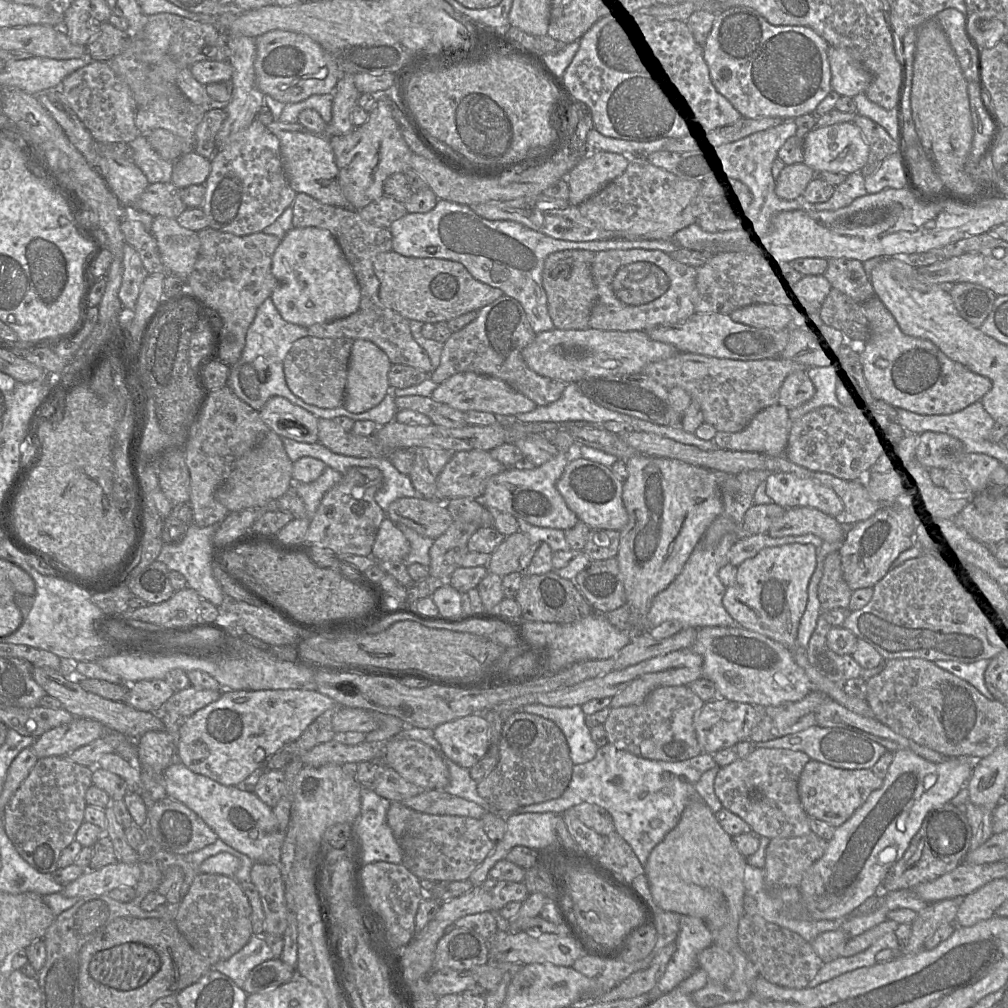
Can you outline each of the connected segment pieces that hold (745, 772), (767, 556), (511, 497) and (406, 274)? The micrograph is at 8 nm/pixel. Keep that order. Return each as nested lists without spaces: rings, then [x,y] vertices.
[[[756,748],[746,758],[721,767],[715,777],[715,794],[724,808],[747,822],[758,836],[790,838],[812,832],[798,793],[801,772],[810,757],[803,751]]]
[[[784,544],[764,548],[737,567],[736,582],[726,588],[723,606],[740,627],[763,634],[788,648],[795,662],[804,670],[812,690],[826,694],[857,714],[873,717],[866,699],[848,695],[841,683],[820,674],[809,663],[806,650],[797,641],[800,619],[807,605],[808,585],[815,567],[816,548],[812,544]]]
[[[558,430],[551,434],[551,442],[557,448],[556,456],[533,470],[505,468],[500,473],[493,475],[487,481],[484,493],[480,498],[481,502],[494,512],[509,513],[516,519],[523,519],[533,526],[563,531],[573,528],[580,520],[567,506],[557,490],[556,483],[569,461],[574,455],[578,455],[580,445],[567,430]]]
[[[394,251],[382,252],[373,261],[380,282],[381,302],[408,320],[423,323],[447,322],[470,311],[478,311],[504,293],[473,278],[459,262],[438,258],[402,256]]]

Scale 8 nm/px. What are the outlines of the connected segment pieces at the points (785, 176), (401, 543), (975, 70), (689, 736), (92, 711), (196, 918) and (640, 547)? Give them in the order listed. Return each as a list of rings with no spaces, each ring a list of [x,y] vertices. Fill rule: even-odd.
[[[804,162],[786,165],[776,178],[775,192],[780,197],[790,199],[802,196],[816,175]]]
[[[387,516],[375,537],[371,556],[377,560],[403,561],[410,551],[410,543],[403,532]]]
[[[948,8],[938,12],[933,19],[947,35],[965,79],[968,82],[980,83],[982,81],[980,50],[967,33],[967,16],[955,8]]]
[[[689,686],[655,688],[639,705],[611,708],[604,723],[608,741],[638,757],[667,762],[684,761],[703,751],[695,731],[695,717],[704,701]]]
[[[34,667],[32,676],[48,695],[58,699],[63,708],[74,717],[96,720],[104,725],[107,730],[116,730],[134,740],[137,740],[148,731],[164,730],[164,723],[159,713],[137,710],[126,702],[112,701],[87,692],[81,687],[77,678],[68,680],[59,671],[49,667]]]
[[[199,873],[179,904],[175,924],[191,946],[214,965],[230,958],[248,943],[253,935],[251,912],[241,883],[221,874]]]
[[[636,454],[625,461],[628,476],[623,482],[622,501],[628,522],[620,531],[616,559],[623,578],[626,605],[634,622],[643,625],[656,595],[681,572],[709,525],[724,513],[721,490],[715,472],[680,460]]]

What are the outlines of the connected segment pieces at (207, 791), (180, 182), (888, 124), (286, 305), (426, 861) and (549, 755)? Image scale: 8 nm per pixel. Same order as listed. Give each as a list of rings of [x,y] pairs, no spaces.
[[[180,761],[172,762],[164,771],[167,797],[177,800],[192,811],[232,848],[255,862],[279,864],[285,831],[281,831],[271,807],[255,793],[226,786],[207,776],[195,773]]]
[[[190,151],[174,162],[172,182],[180,189],[193,184],[205,184],[210,170],[209,159]]]
[[[864,93],[854,96],[854,100],[857,105],[857,114],[866,116],[878,123],[894,140],[898,138],[901,142],[902,128],[899,104],[896,104],[895,108],[891,110],[886,110],[870,101]]]
[[[317,227],[291,228],[272,257],[276,286],[271,299],[287,322],[308,327],[349,316],[360,304],[360,286],[335,237]]]
[[[417,811],[412,812],[399,843],[403,850],[402,864],[418,879],[431,881],[468,879],[496,845],[485,833],[481,819]]]
[[[516,711],[503,723],[498,745],[499,762],[478,785],[479,795],[505,817],[516,810],[563,795],[571,778],[573,762],[562,730],[551,720]]]

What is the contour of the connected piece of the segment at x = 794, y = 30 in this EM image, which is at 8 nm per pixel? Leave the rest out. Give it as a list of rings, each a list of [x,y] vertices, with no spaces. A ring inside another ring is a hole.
[[[734,6],[717,14],[703,45],[704,58],[714,86],[742,117],[777,117],[783,120],[814,113],[819,103],[831,92],[829,48],[829,43],[811,27],[803,24],[773,25],[759,12],[746,6]]]

